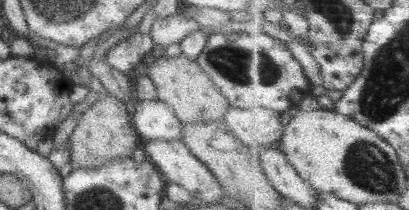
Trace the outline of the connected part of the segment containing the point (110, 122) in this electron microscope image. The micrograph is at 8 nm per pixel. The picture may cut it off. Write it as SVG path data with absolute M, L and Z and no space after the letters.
M98 96L97 100L81 113L72 133L68 136L71 169L98 169L107 161L131 157L137 133L131 124L130 112L128 105L122 100L114 96Z

